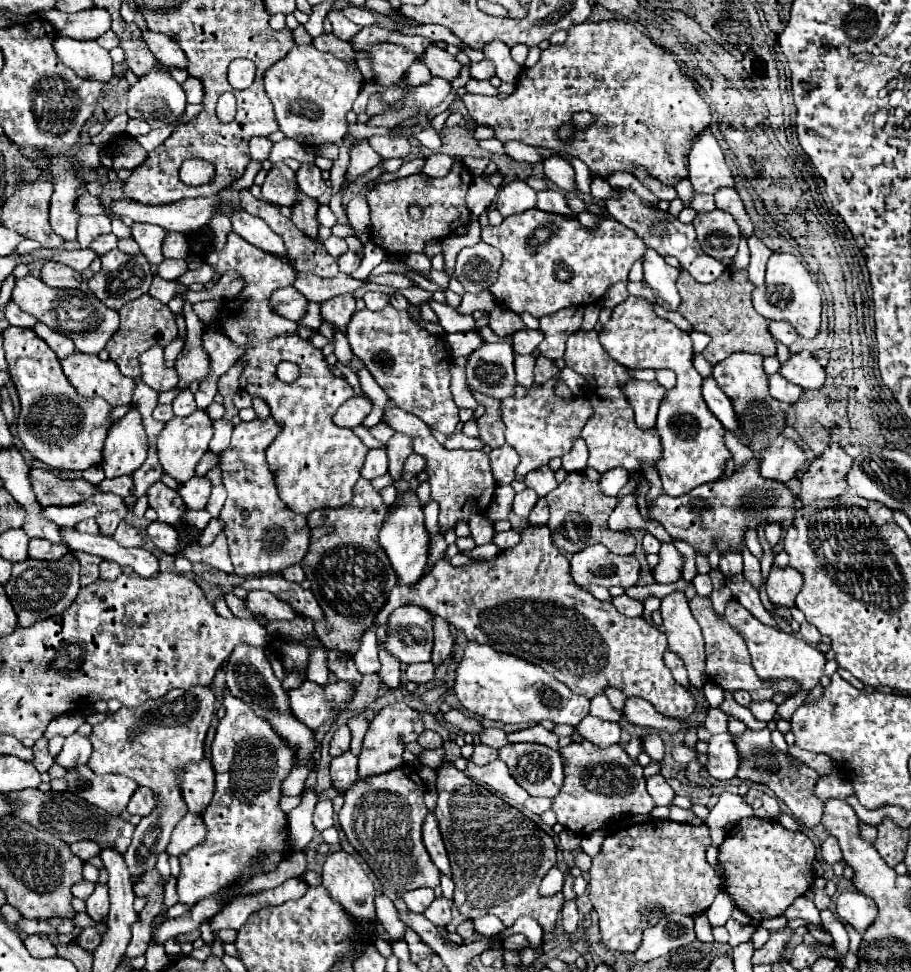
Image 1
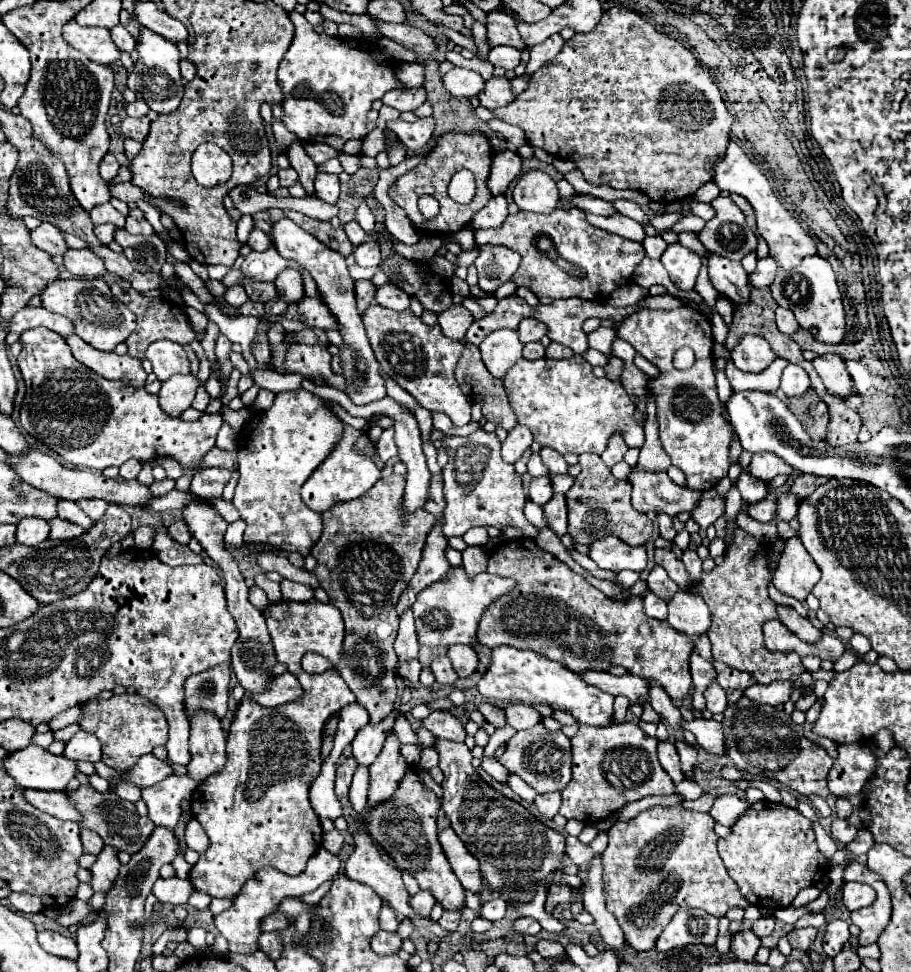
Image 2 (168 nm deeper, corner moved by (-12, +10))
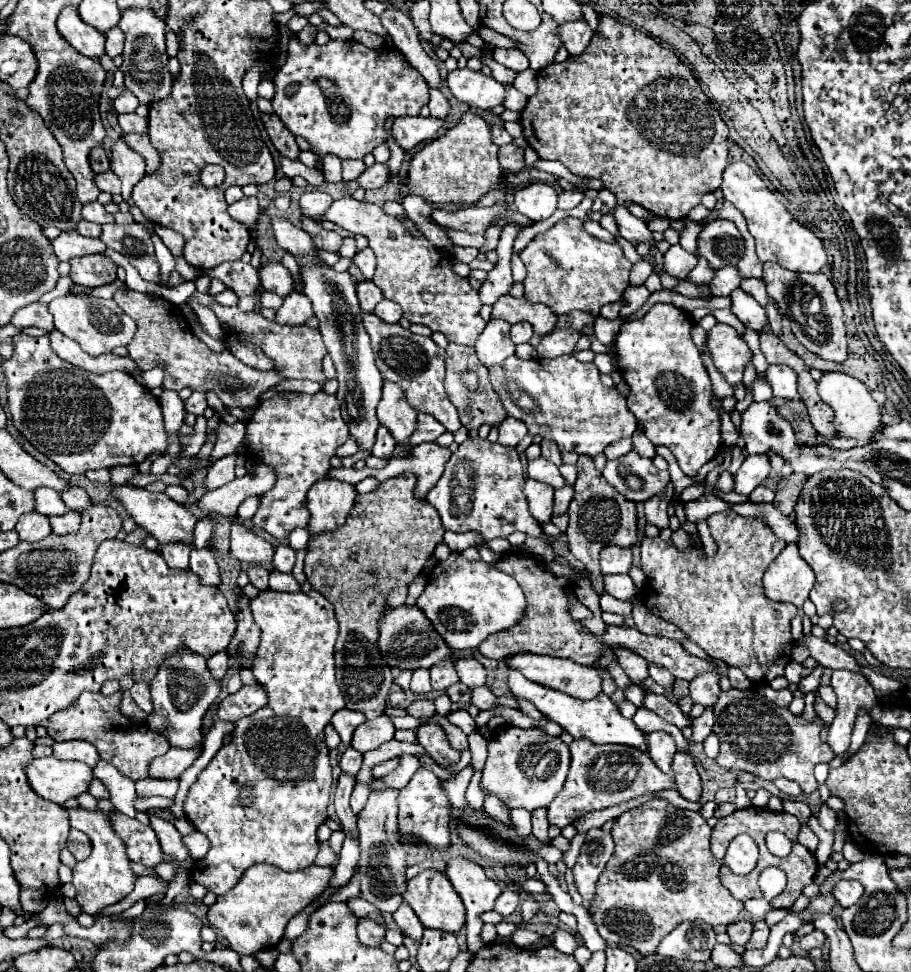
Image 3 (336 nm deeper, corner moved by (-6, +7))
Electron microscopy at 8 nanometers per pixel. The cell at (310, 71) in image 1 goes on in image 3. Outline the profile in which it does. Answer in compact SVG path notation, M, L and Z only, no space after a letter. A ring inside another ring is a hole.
M290 34L288 56L282 68L274 76L276 94L272 98L274 114L280 116L284 126L294 134L310 142L312 152L322 158L326 154L336 154L338 158L364 158L378 144L386 140L384 120L386 116L416 116L424 104L428 104L428 86L424 78L414 68L408 68L396 48L382 46L370 50L356 40L330 40L324 46L310 44L304 46Z

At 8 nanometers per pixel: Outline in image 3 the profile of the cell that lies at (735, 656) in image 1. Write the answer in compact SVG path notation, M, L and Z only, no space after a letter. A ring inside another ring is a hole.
M726 510L726 512L712 514L712 516L708 518L708 528L710 528L710 534L712 534L714 542L718 544L718 552L716 552L716 556L714 556L714 558L700 556L700 554L698 554L698 546L696 546L696 544L694 544L692 552L680 552L680 550L678 550L672 542L664 542L662 538L644 538L644 540L642 540L642 546L640 546L640 550L642 550L642 562L640 562L640 566L642 566L644 574L648 576L648 582L646 582L644 590L642 590L642 600L644 600L644 604L646 604L646 608L648 608L650 612L654 612L656 616L660 616L660 618L664 618L664 620L668 620L668 622L676 624L682 632L686 632L686 636L688 636L690 640L694 640L694 642L696 642L696 644L698 644L698 646L700 646L700 648L702 648L708 656L718 658L718 660L726 662L728 666L740 668L740 670L748 676L748 680L752 680L752 682L764 682L764 684L768 684L768 682L772 682L776 676L784 676L784 670L786 670L788 662L792 660L790 656L792 656L792 648L794 648L792 634L790 634L790 620L796 616L798 608L796 608L794 604L780 604L780 602L774 602L774 600L766 598L764 588L762 588L762 576L764 576L766 568L768 568L768 566L770 566L770 562L772 562L772 560L774 560L774 558L776 558L776 556L784 550L786 542L784 542L784 540L780 540L780 538L776 538L764 520L744 518L744 516L736 514L734 510Z

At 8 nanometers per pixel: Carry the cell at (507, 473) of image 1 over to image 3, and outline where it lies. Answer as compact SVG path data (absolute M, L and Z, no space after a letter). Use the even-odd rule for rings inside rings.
M508 416L508 418L498 426L498 432L500 432L498 442L504 444L504 446L508 446L508 448L514 448L514 446L526 436L526 426L524 426L524 422Z

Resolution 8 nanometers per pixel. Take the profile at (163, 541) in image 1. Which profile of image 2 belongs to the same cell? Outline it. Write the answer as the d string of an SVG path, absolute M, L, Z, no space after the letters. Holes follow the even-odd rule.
M176 521L176 523L170 525L166 531L168 531L168 535L170 535L176 543L180 543L180 545L188 545L190 539L192 539L192 535L190 535L190 531L188 531L188 525L186 525L184 521Z

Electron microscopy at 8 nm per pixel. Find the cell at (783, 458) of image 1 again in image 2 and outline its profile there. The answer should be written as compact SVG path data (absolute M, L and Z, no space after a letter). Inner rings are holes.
M758 453L752 457L750 465L748 465L748 473L756 479L762 479L762 481L772 481L776 475L790 475L792 469L784 463L784 461L778 461L778 457L774 457L774 453Z

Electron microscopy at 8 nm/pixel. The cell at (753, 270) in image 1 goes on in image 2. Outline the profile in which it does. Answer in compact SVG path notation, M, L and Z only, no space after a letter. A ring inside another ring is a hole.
M764 257L758 261L756 271L748 277L748 283L752 287L770 287L776 277L776 269L778 269L776 261L772 257Z

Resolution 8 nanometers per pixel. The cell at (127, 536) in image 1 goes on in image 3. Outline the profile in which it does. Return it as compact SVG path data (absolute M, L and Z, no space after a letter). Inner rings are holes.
M208 548L202 550L192 550L190 554L190 570L196 572L198 576L202 576L202 582L206 584L220 584L220 572L218 572L218 564L212 556L212 552Z

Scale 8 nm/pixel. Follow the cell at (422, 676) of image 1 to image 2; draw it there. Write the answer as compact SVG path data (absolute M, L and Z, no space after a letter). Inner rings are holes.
M448 657L434 659L430 667L434 671L436 683L440 683L440 685L452 685L458 679L458 675L456 675L456 671L454 671L454 667L452 667L452 663L450 663Z

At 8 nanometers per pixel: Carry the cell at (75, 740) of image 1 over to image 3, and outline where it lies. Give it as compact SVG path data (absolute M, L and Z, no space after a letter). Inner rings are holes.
M86 740L58 742L52 748L54 748L54 756L58 760L80 760L80 762L88 764L90 768L94 768L96 762L100 760L100 754L96 752L96 748L92 748L92 744L88 744Z

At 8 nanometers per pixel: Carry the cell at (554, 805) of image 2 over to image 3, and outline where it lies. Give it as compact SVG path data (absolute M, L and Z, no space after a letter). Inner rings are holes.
M536 808L536 812L532 812L532 834L540 840L548 840L548 820L546 820L546 810L544 808Z

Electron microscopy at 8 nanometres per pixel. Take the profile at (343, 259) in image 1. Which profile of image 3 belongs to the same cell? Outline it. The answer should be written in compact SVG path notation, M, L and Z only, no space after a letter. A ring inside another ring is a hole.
M364 248L364 250L356 252L354 264L360 268L360 272L364 274L366 280L372 280L374 270L376 270L376 258L374 258L374 252L370 248Z

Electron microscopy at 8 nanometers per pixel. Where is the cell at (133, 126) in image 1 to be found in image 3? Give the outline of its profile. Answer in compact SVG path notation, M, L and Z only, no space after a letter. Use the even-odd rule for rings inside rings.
M124 90L116 100L114 100L114 108L118 114L128 114L134 112L138 108L138 98L134 94L130 94L128 90Z

